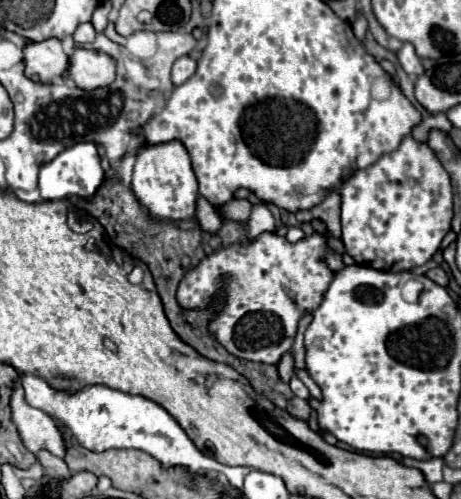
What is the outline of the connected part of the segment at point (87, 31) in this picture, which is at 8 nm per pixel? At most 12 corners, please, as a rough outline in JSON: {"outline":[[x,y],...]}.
{"outline":[[87,22],[73,34],[77,44],[93,42],[97,32]]}

